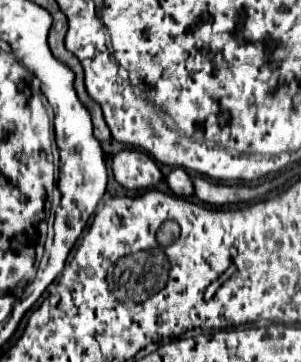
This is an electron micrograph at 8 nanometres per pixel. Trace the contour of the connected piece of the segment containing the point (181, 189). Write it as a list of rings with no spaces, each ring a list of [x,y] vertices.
[[[174,168],[168,176],[166,182],[170,186],[170,190],[176,196],[184,196],[184,198],[192,198],[194,196],[194,186],[192,186],[192,178],[182,170],[182,168]]]

